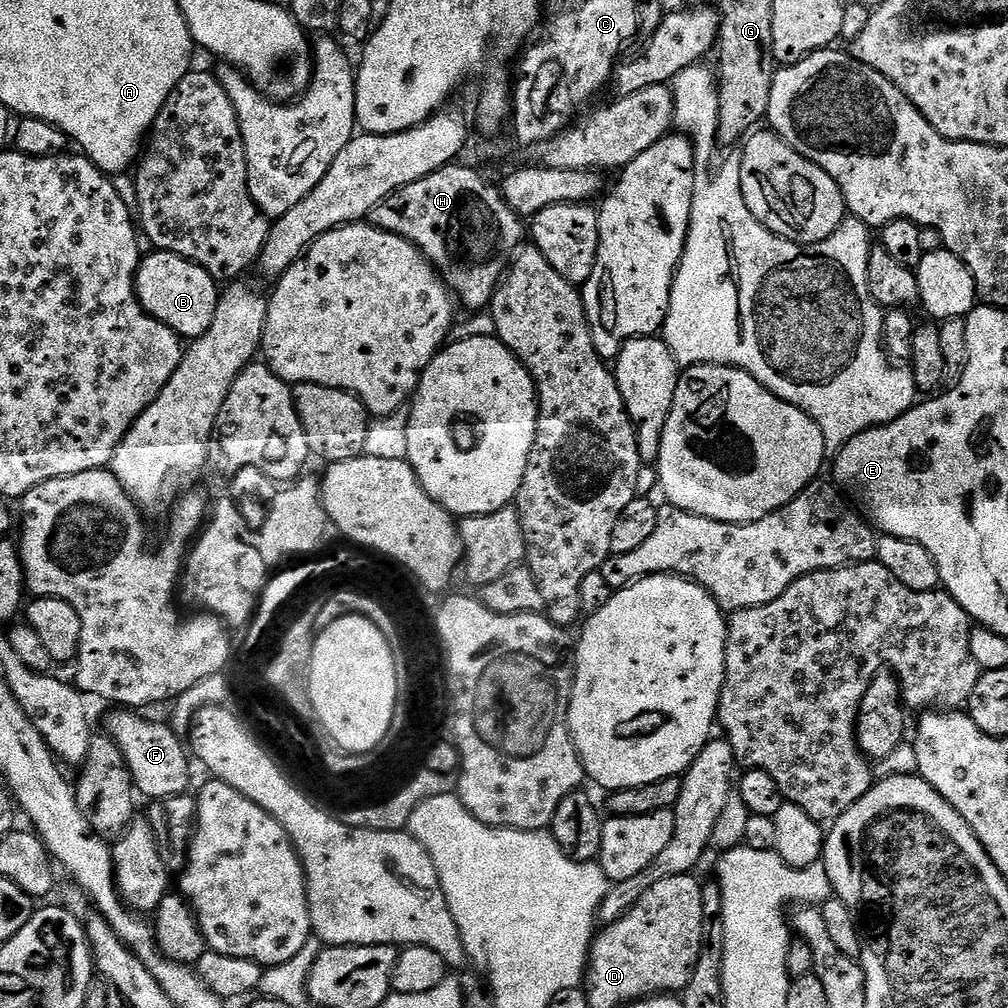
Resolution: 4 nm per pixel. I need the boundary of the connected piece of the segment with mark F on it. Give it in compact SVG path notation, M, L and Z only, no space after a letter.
M116 710L108 720L106 735L114 738L118 750L122 750L128 773L132 775L135 791L149 801L182 796L189 791L188 783L192 772L188 769L189 749L181 742L181 737L167 724L155 724L147 720L147 715L132 710Z

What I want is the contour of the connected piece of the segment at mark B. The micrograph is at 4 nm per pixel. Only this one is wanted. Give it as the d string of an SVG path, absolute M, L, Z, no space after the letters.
M152 250L140 261L140 268L136 271L136 296L140 305L147 310L158 322L170 326L185 341L191 342L206 334L210 330L210 322L214 322L214 314L218 310L221 289L218 282L202 266L198 266L192 260L182 258L178 254Z

